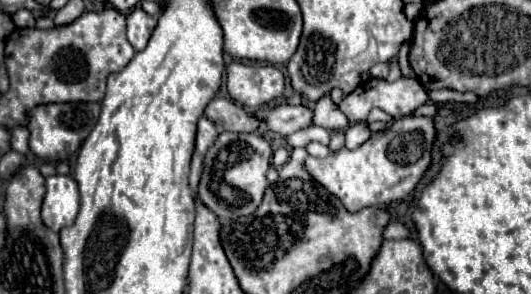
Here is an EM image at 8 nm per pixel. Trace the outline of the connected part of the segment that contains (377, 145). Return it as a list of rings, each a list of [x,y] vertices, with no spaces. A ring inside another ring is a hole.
[[[405,115],[403,119],[393,121],[393,125],[385,129],[385,133],[383,131],[379,131],[377,135],[373,133],[359,149],[355,149],[355,151],[341,149],[341,151],[337,151],[333,155],[327,155],[323,159],[307,157],[305,167],[307,167],[307,171],[311,171],[315,181],[319,181],[323,187],[327,187],[327,191],[331,191],[337,199],[341,199],[341,203],[347,207],[347,211],[359,211],[359,209],[371,207],[371,205],[381,207],[381,205],[387,205],[391,201],[405,199],[411,191],[415,191],[417,183],[421,181],[425,171],[429,169],[429,165],[431,165],[431,149],[427,149],[425,155],[421,155],[415,163],[407,163],[407,165],[395,163],[387,155],[387,149],[389,149],[389,143],[397,135],[409,133],[409,131],[421,131],[421,127],[423,127],[427,143],[431,143],[431,147],[433,147],[435,137],[437,137],[433,117]],[[405,127],[409,127],[409,129],[405,129]]]

